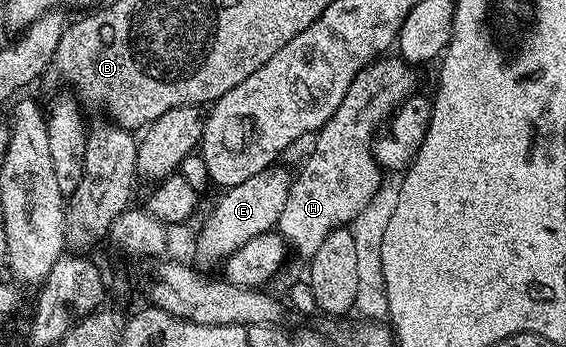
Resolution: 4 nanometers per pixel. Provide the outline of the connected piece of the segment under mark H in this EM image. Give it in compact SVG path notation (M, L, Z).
M378 58L368 64L351 82L351 90L339 102L339 110L331 114L312 141L313 153L292 177L283 214L279 214L276 231L301 262L309 261L323 246L323 238L334 228L349 226L367 202L375 195L383 170L373 157L373 137L392 117L398 106L414 95L417 76L400 58Z

